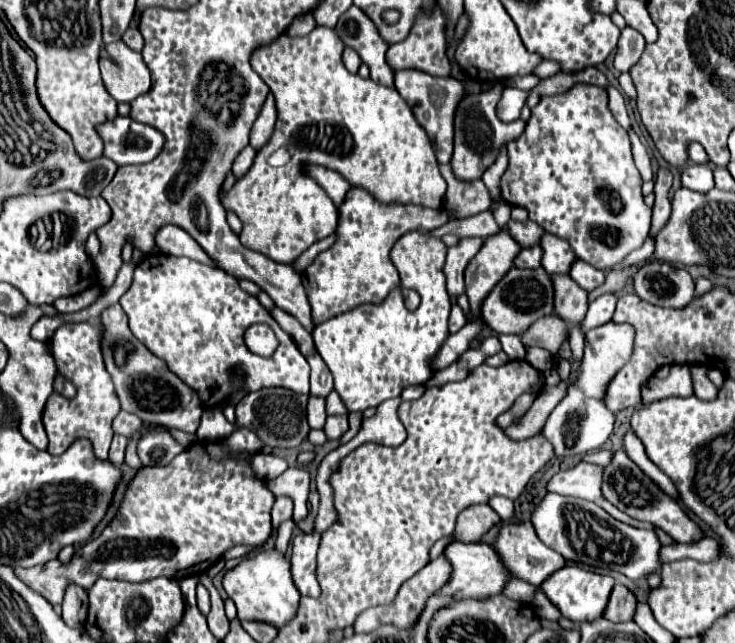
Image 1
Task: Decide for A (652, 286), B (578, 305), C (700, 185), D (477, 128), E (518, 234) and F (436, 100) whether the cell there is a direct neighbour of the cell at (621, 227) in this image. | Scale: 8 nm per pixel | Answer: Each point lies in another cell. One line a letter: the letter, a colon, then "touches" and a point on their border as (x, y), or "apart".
A: apart
B: apart
C: apart
D: touches (519, 135)
E: touches (536, 223)
F: apart

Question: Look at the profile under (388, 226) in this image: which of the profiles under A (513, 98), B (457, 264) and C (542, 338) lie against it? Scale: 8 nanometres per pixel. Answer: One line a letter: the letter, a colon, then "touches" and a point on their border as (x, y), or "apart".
A: apart
B: apart
C: apart

